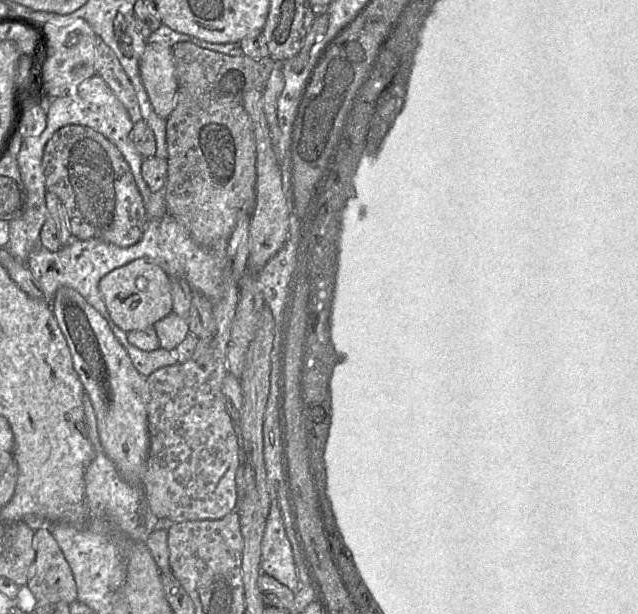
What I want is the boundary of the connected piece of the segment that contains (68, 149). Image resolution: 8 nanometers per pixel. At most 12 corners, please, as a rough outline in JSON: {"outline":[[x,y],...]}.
{"outline":[[66,125],[47,142],[46,190],[73,239],[120,247],[147,224],[107,137]]}

